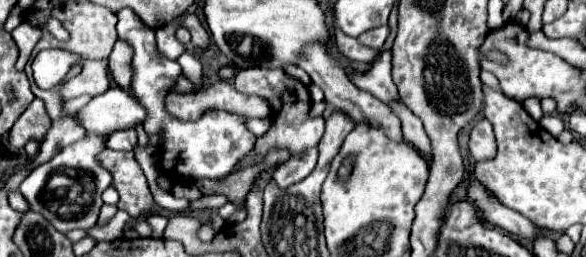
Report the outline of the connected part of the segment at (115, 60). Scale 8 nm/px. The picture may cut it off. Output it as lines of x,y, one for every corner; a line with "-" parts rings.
119,39
113,47
113,53
109,55
109,67
111,67
111,79
119,87
129,87
133,79
131,71
131,57
133,57
133,47
127,45
125,39

